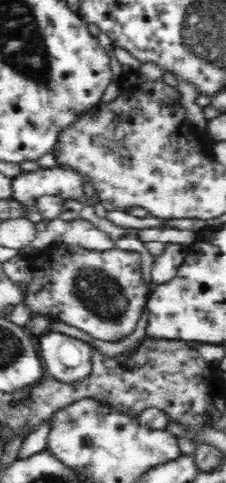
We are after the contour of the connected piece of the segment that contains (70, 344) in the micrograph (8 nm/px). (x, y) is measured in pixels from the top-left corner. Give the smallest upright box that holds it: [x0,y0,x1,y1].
[34,330,91,384]

